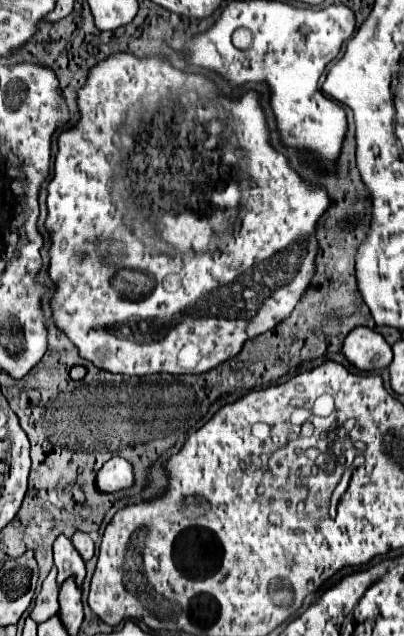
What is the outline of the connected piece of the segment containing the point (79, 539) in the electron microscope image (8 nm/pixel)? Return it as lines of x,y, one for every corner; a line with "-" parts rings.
74,533
74,537
72,537
72,545
76,547
76,551
80,553
80,557
84,559
84,561
88,561
88,559
92,559
92,555
94,555
94,541
90,539
90,535
86,535
86,533

